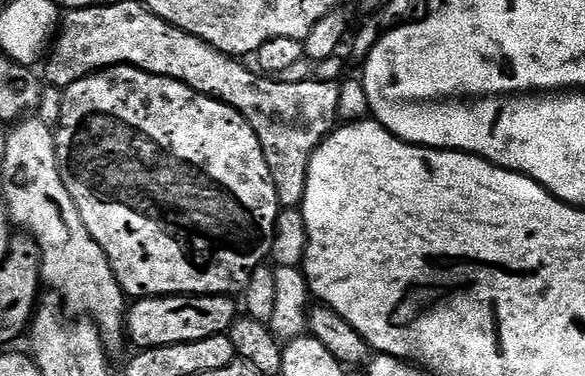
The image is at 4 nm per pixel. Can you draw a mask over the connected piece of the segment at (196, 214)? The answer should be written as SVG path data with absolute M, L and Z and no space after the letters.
M109 66L64 87L63 116L55 128L53 139L59 176L63 176L63 184L67 192L71 192L71 200L75 200L75 208L79 208L83 224L87 224L87 232L91 232L95 244L103 248L122 290L130 299L163 298L167 294L237 296L244 291L247 280L251 280L251 272L266 265L272 255L273 242L277 238L277 217L283 208L275 192L275 180L271 180L271 168L267 168L267 156L263 156L259 136L255 136L251 124L247 124L247 120L243 120L235 108L223 104L218 98L209 98L179 80L134 66Z

